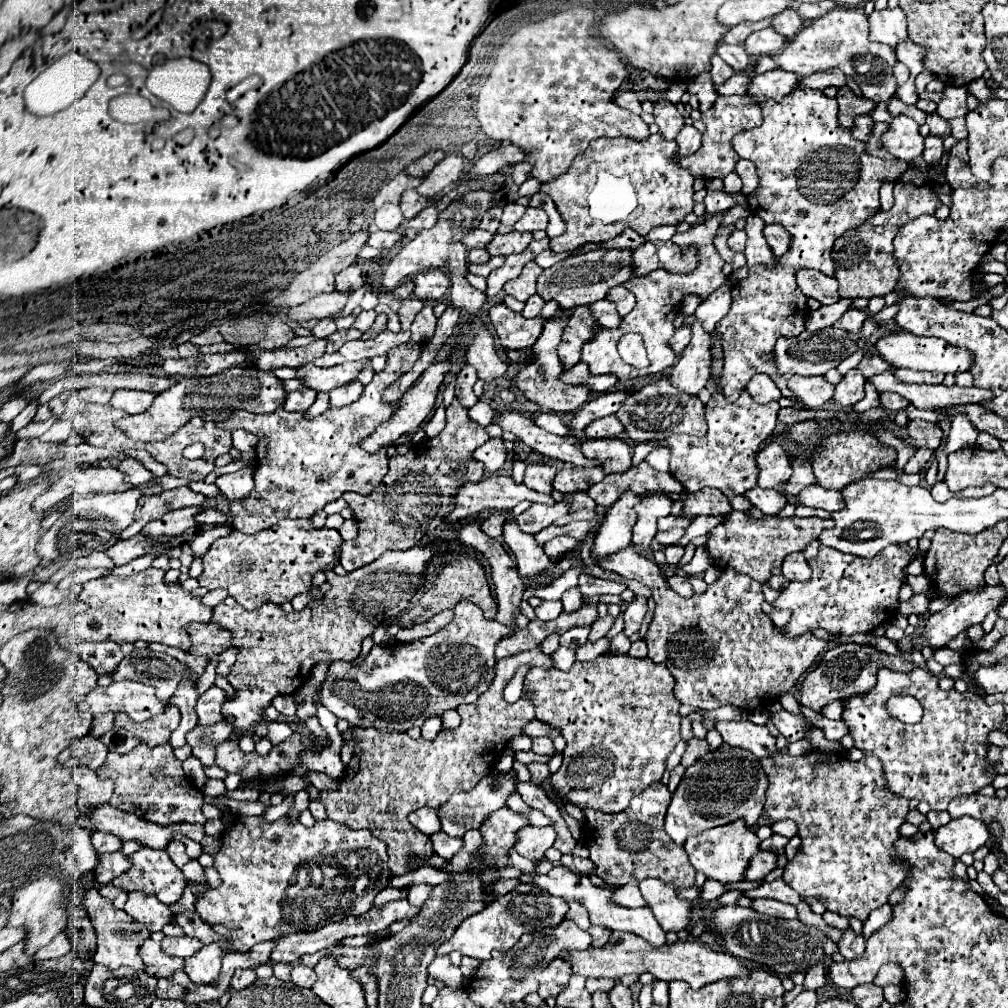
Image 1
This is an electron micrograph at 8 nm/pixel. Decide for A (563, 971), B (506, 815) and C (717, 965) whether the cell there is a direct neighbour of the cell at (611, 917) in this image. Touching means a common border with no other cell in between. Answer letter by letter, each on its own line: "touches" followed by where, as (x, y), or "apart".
A: apart
B: touches (507, 856)
C: touches (640, 937)

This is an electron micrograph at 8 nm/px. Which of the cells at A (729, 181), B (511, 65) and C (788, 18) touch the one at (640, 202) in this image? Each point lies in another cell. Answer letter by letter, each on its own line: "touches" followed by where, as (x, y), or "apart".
A: apart
B: touches (587, 147)
C: apart

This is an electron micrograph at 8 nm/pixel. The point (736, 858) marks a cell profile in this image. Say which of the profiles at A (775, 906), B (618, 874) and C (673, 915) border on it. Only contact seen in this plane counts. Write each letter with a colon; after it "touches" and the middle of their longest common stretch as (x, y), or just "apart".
A: apart
B: touches (688, 858)
C: apart

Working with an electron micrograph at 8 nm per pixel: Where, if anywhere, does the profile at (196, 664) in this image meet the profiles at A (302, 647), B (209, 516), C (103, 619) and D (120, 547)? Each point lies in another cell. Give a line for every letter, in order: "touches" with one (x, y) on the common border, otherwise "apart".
A: apart
B: apart
C: touches (169, 645)
D: apart

